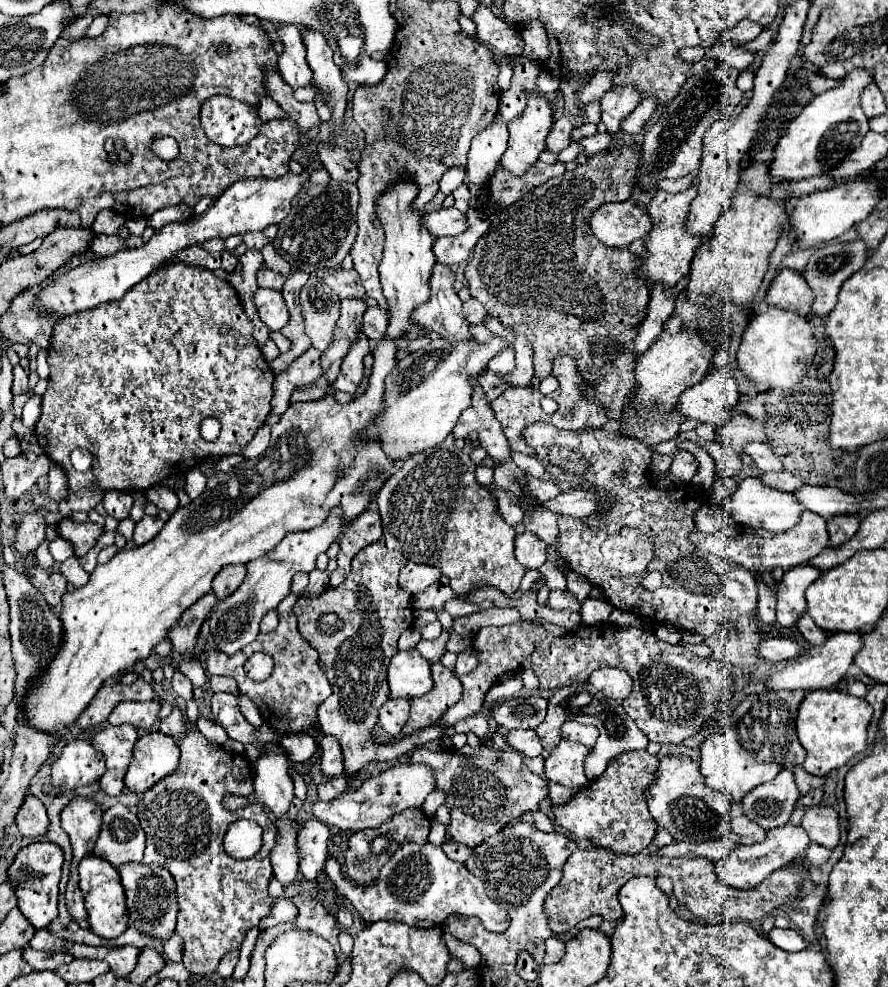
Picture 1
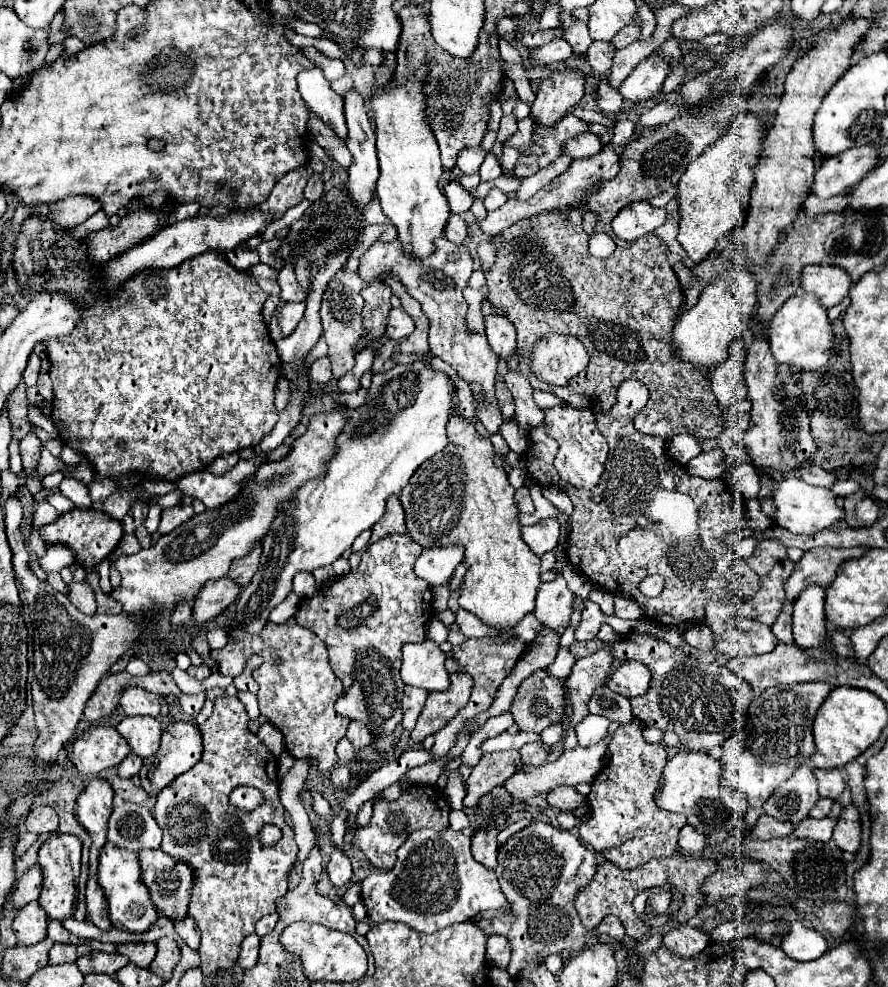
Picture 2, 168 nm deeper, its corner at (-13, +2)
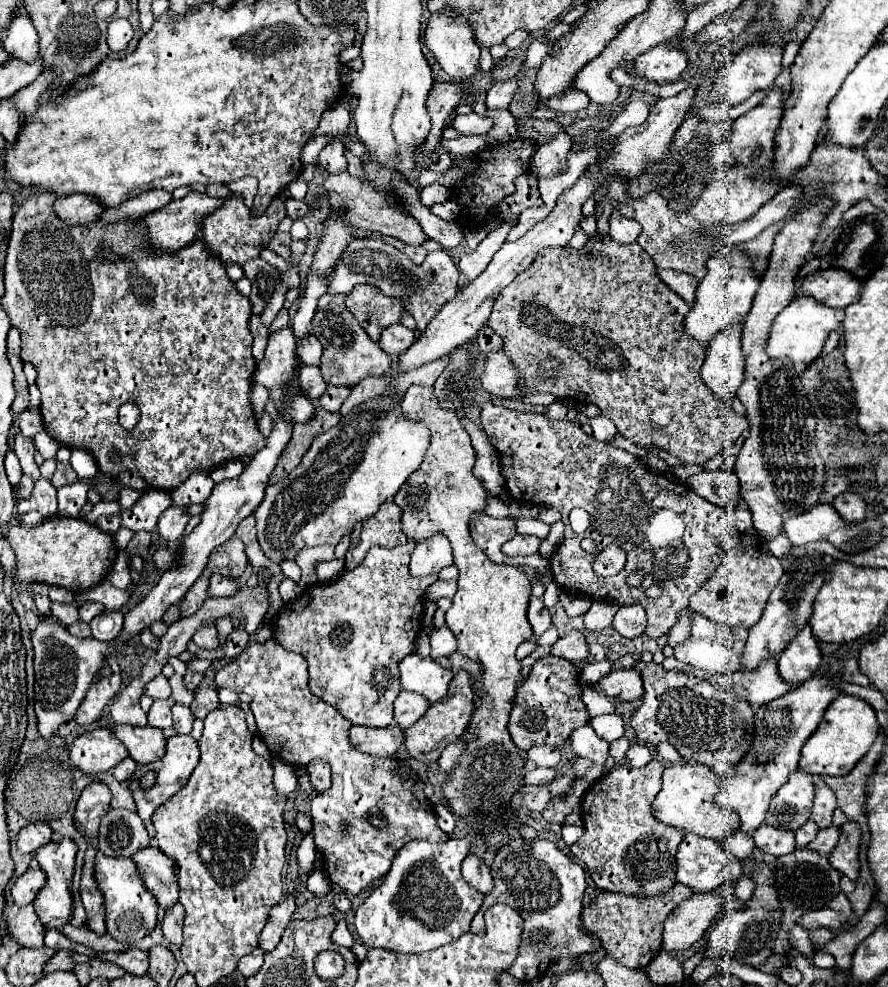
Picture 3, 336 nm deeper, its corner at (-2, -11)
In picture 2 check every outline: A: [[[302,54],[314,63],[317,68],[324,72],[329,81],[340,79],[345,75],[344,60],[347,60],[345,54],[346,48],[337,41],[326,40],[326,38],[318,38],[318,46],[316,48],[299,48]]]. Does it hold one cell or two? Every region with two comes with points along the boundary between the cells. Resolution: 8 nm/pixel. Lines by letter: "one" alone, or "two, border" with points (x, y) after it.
A: two, border (316, 48), (330, 57), (343, 60)

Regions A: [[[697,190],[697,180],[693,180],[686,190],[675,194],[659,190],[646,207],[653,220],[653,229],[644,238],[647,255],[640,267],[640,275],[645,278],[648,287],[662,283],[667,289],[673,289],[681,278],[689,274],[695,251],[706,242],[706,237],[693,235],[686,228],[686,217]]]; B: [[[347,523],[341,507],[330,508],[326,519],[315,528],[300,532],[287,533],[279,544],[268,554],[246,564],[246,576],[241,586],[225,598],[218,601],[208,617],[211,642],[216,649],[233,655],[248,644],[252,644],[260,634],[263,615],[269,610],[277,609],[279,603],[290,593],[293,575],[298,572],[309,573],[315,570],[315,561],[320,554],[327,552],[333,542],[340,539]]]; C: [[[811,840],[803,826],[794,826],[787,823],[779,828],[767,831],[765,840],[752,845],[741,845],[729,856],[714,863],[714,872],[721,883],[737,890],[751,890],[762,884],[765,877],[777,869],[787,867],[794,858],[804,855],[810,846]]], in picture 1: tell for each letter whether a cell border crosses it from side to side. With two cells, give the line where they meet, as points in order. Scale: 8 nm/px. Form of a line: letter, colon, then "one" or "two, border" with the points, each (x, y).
A: one
B: one
C: one

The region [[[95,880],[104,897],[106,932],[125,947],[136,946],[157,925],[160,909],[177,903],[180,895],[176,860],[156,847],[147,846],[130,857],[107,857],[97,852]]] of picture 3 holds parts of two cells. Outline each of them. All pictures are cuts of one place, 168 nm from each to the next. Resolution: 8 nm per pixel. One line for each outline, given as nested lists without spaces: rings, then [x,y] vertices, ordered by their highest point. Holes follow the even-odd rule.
[[[147,846],[132,855],[137,872],[146,889],[154,895],[159,908],[167,910],[177,903],[180,895],[179,867],[176,860],[156,847]]]
[[[97,852],[95,858],[95,880],[104,897],[106,910],[106,932],[125,947],[136,946],[157,925],[159,904],[144,886],[137,866],[130,857],[107,857]]]

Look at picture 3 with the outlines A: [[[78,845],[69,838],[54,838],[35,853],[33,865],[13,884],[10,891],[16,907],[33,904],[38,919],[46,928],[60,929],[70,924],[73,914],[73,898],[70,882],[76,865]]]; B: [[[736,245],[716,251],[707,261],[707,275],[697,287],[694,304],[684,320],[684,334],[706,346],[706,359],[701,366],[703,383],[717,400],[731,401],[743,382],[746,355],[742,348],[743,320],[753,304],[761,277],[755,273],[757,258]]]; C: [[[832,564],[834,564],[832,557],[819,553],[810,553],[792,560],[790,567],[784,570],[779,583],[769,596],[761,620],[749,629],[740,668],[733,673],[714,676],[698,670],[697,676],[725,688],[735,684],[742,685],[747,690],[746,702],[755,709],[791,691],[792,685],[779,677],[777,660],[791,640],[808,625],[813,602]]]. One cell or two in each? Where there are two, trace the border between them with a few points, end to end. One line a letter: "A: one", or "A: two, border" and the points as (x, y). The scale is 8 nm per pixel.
A: two, border (35, 863), (42, 869), (46, 878), (44, 884), (32, 900), (33, 903)
B: two, border (742, 321), (735, 321), (721, 329), (707, 345)
C: two, border (776, 660), (772, 656), (768, 656), (752, 671), (737, 670)

